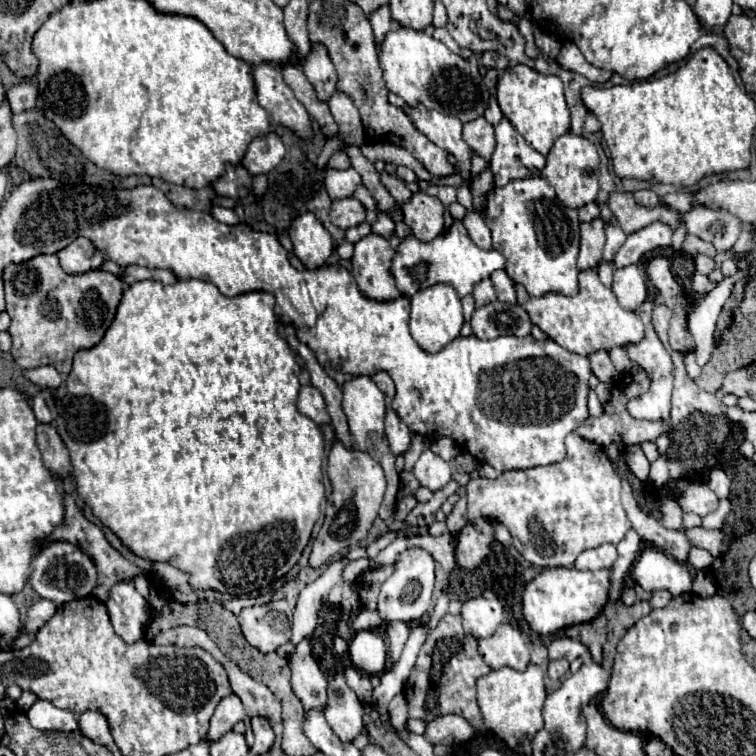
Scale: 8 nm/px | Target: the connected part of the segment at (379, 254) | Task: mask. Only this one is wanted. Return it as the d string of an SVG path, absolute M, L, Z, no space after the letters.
M368 234L354 244L352 274L360 290L372 300L392 300L392 296L400 296L392 284L392 276L388 276L392 252L392 246L380 234Z

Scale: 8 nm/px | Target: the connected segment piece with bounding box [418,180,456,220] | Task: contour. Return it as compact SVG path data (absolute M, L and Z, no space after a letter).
M418 180L418 186L420 186L422 192L440 198L442 204L446 206L444 220L452 220L452 216L450 216L450 212L448 212L448 206L450 206L452 202L456 202L456 188L452 188L452 186L444 186L444 184L438 184L438 182L426 182L426 180Z

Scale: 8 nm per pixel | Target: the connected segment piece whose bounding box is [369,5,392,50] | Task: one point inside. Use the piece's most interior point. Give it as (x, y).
(381, 21)

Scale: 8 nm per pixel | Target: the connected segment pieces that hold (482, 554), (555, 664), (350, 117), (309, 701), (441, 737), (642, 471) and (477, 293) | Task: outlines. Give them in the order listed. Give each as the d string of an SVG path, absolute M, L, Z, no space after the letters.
M490 518L468 520L466 526L458 534L456 544L456 562L462 570L474 570L484 564L484 560L492 554L494 522Z
M564 658L552 660L552 662L548 664L548 676L550 676L552 680L562 680L564 674L568 672L568 668L570 668L570 662L568 662L568 660L564 660Z
M334 92L332 98L328 100L330 112L334 116L334 120L340 124L340 132L344 132L344 136L340 136L340 140L344 140L344 144L364 144L364 126L362 126L362 118L360 112L354 104L354 100L344 94L344 92Z
M306 636L296 652L290 656L292 668L292 690L302 700L304 708L324 708L326 704L326 676L320 672L312 656L312 638Z
M448 714L448 716L438 716L434 718L428 726L426 732L422 734L432 746L436 744L454 744L454 742L468 742L476 730L460 716Z
M628 446L624 452L624 458L626 458L628 468L636 474L636 478L640 478L640 480L648 478L648 460L640 446Z
M482 280L480 284L476 284L476 288L474 288L474 300L476 300L476 306L484 306L484 304L488 304L488 302L492 302L492 300L496 300L496 292L494 292L494 288L492 288L492 284L490 284L490 280Z

